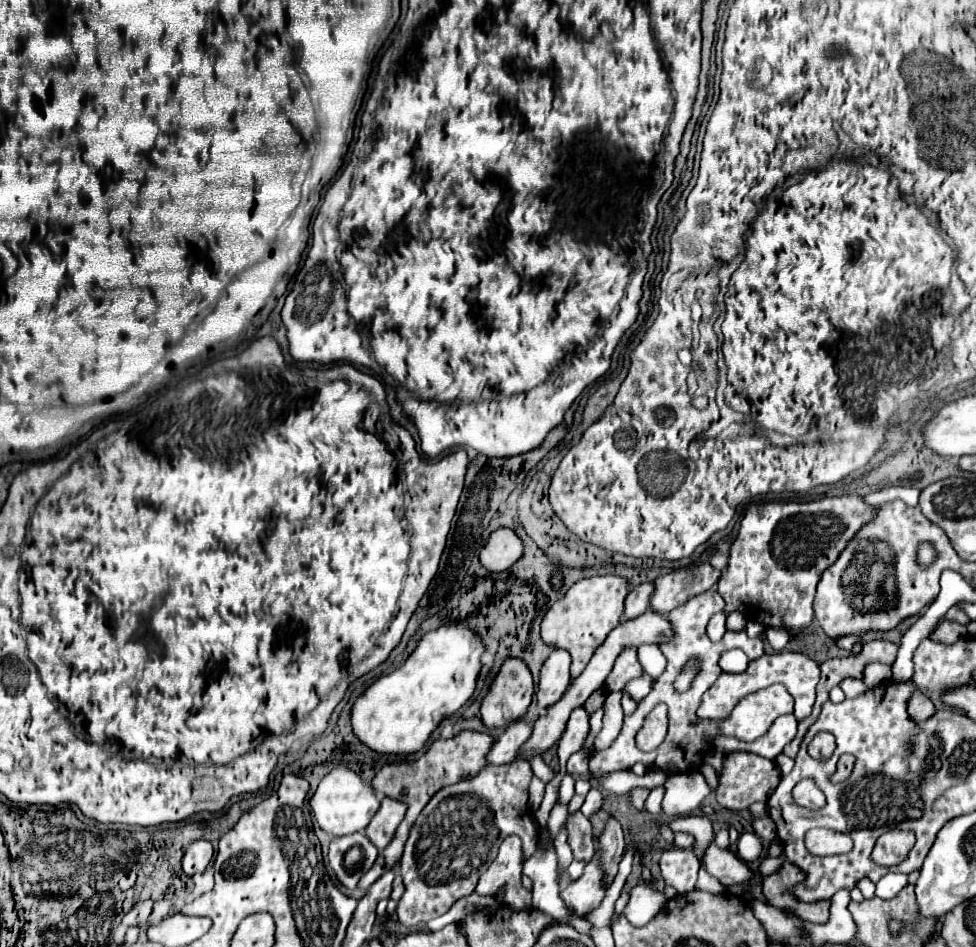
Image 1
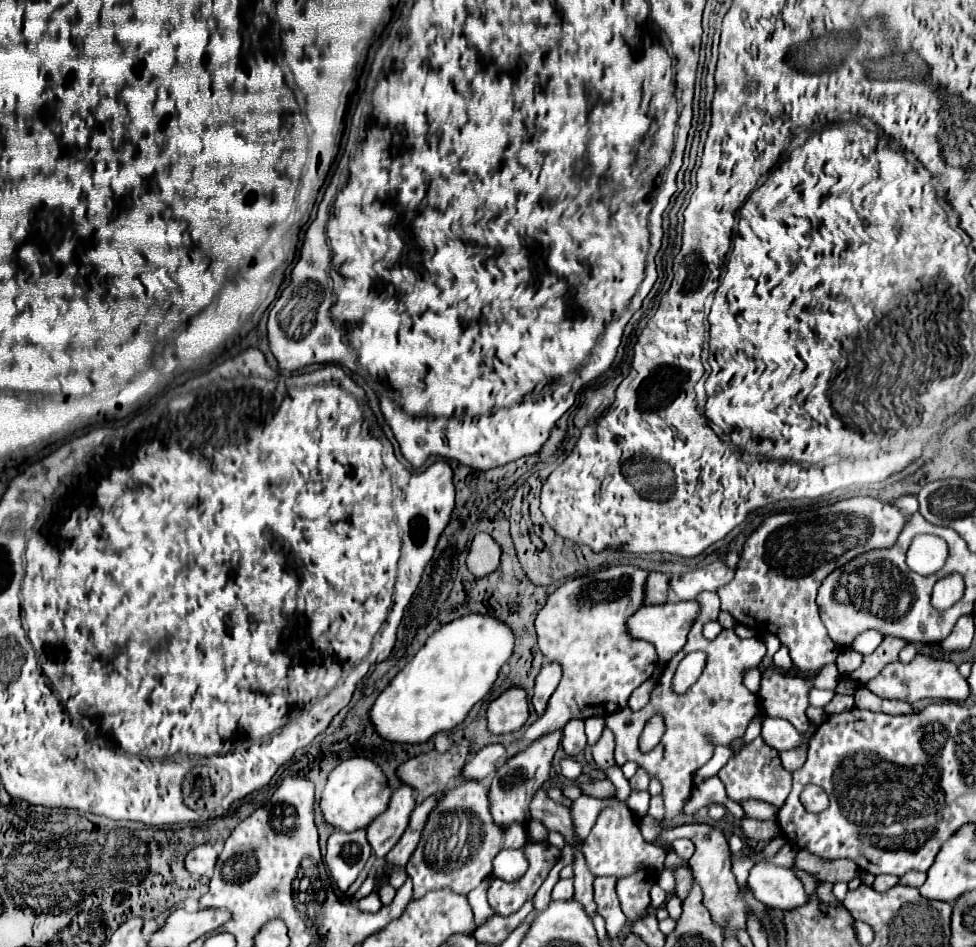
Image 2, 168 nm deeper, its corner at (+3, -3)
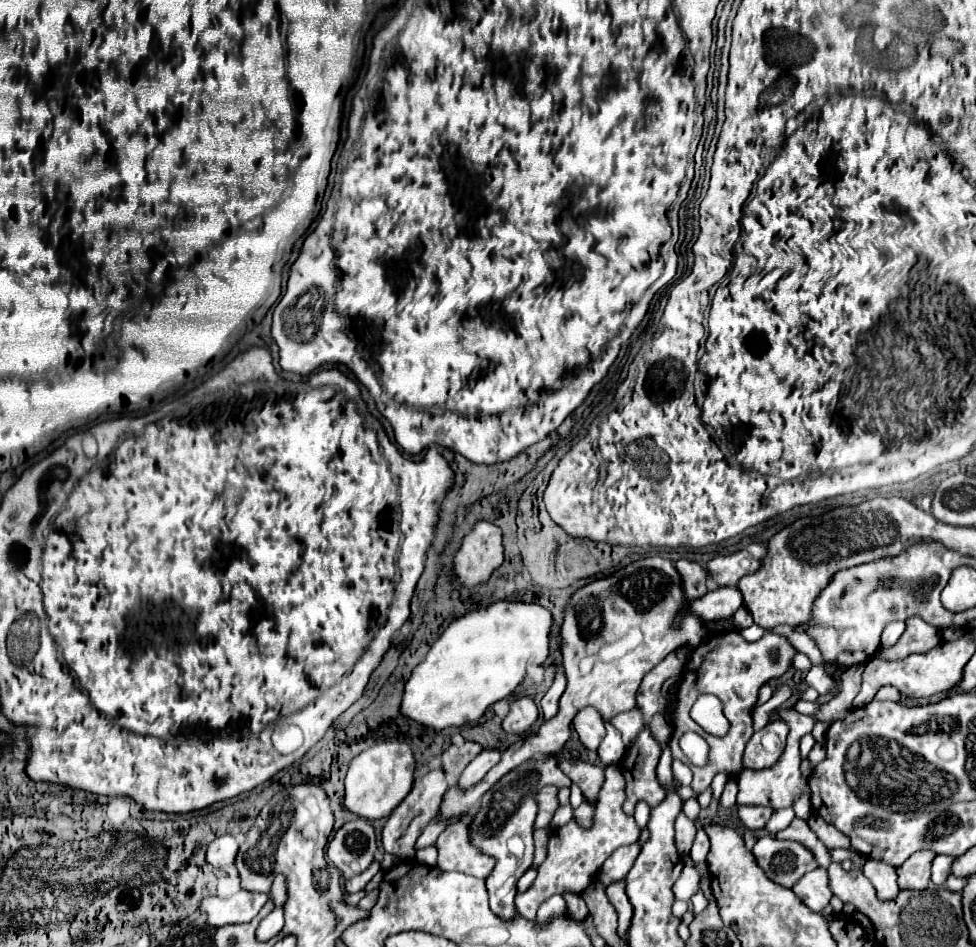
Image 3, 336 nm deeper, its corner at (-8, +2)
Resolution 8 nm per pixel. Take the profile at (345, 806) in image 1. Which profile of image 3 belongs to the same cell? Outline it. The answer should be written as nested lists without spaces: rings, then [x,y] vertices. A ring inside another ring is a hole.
[[[379,743],[351,759],[345,777],[345,807],[361,819],[387,817],[411,791],[415,759],[407,743]]]

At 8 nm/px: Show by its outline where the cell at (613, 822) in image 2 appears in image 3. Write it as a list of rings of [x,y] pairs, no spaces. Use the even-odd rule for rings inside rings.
[[[609,765],[605,769],[605,783],[603,783],[603,789],[597,799],[595,825],[589,831],[585,831],[575,823],[575,819],[571,819],[565,827],[551,833],[549,855],[547,855],[545,863],[541,865],[537,879],[531,883],[531,887],[525,893],[515,895],[515,905],[521,915],[525,915],[527,919],[535,919],[537,907],[555,893],[563,893],[567,889],[573,893],[581,893],[593,881],[593,877],[597,875],[597,871],[601,869],[605,859],[617,847],[633,845],[641,837],[641,829],[637,827],[635,819],[623,811],[623,803],[625,803],[623,775],[617,765]]]

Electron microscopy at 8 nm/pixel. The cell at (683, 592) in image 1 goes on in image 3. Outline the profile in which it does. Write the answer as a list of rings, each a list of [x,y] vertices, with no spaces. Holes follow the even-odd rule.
[[[737,551],[725,557],[715,557],[707,563],[707,575],[717,587],[735,585],[743,575],[749,575],[759,569],[759,561],[753,559],[747,551]]]

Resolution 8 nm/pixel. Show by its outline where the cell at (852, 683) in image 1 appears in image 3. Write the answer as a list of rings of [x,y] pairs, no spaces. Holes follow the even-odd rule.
[[[881,687],[881,689],[877,691],[875,699],[877,699],[877,701],[893,701],[893,703],[899,703],[901,695],[899,695],[899,691],[897,691],[895,687]]]

